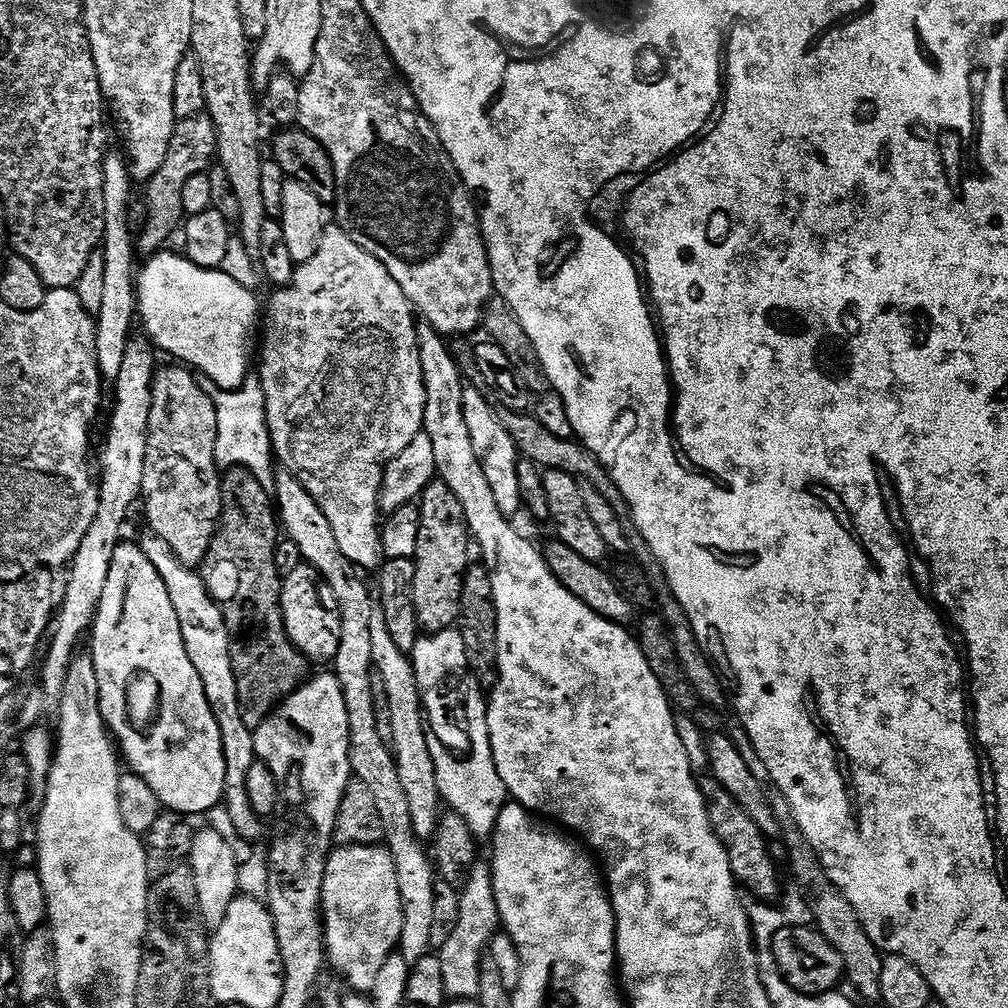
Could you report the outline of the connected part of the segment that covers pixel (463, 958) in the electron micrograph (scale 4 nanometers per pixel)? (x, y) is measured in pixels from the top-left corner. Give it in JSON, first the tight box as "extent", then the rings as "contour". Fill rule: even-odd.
{"extent":[438,862,501,1000],"contour":[[[488,862],[473,864],[462,885],[458,926],[450,934],[446,946],[438,950],[442,962],[442,978],[446,981],[446,990],[452,1000],[474,1000],[478,997],[478,974],[480,962],[485,957],[486,949],[491,945],[493,936],[501,927],[498,914],[498,902],[494,894],[492,865]]]}

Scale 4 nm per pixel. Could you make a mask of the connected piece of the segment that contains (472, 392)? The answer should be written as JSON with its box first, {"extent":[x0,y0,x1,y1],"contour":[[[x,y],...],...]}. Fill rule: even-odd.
{"extent":[462,387,524,518],"contour":[[[465,387],[462,394],[462,414],[466,414],[466,428],[470,430],[470,442],[474,442],[474,454],[478,454],[478,462],[486,474],[490,491],[498,501],[498,510],[502,510],[504,516],[516,518],[524,508],[521,487],[518,486],[518,462],[522,458],[514,439],[502,424],[497,409],[486,396],[477,388]]]}

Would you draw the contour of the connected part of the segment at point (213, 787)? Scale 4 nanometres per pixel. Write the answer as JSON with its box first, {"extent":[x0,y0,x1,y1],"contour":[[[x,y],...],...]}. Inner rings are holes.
{"extent":[90,542,226,818],"contour":[[[122,542],[114,550],[114,562],[110,562],[110,574],[106,578],[106,590],[102,590],[102,602],[96,611],[95,620],[90,625],[91,636],[90,655],[98,678],[100,709],[104,715],[104,723],[118,745],[118,752],[123,763],[150,785],[150,790],[158,794],[161,805],[169,812],[178,812],[181,816],[196,818],[199,812],[208,812],[215,804],[219,805],[224,799],[224,783],[226,782],[226,758],[220,727],[214,718],[214,710],[206,698],[202,678],[198,678],[198,670],[194,670],[194,662],[190,662],[190,654],[186,654],[186,642],[182,638],[182,626],[174,610],[174,602],[170,602],[170,590],[162,574],[158,574],[158,570],[154,568],[154,562],[150,562],[150,558],[146,558],[146,554],[140,549],[139,543]]]}

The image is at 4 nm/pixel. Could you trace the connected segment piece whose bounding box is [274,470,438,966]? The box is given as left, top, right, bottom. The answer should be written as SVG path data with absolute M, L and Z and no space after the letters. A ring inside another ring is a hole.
M280 470L275 473L274 476L274 504L278 509L278 520L286 531L287 539L298 542L298 550L304 555L304 563L309 564L311 568L315 568L320 574L321 581L326 585L327 591L330 593L332 591L332 596L336 601L334 601L335 607L338 609L340 614L340 621L342 622L342 638L340 639L340 645L338 646L338 654L334 661L334 674L338 678L338 682L342 686L342 694L346 698L346 710L348 711L348 721L350 722L350 750L348 751L348 757L350 758L350 766L352 767L352 774L355 779L366 782L366 786L370 786L370 794L374 794L374 802L378 805L378 814L382 814L382 826L384 827L384 840L386 841L386 847L388 853L394 858L394 866L396 867L396 873L398 874L398 894L402 894L402 934L400 935L400 942L398 945L398 955L404 959L409 966L414 965L418 962L418 958L429 955L430 949L432 948L432 943L430 942L430 930L432 929L432 907L434 906L434 886L436 885L438 876L434 871L434 865L432 863L431 855L426 851L425 845L422 843L419 836L417 836L414 826L410 822L410 804L406 802L406 794L402 790L402 782L398 778L398 766L396 765L396 757L392 755L392 749L390 747L389 741L382 734L378 734L378 718L374 718L374 690L372 689L372 651L370 650L370 614L372 613L374 607L374 596L368 593L368 588L364 585L364 580L361 573L358 571L356 565L350 563L346 558L346 554L342 554L342 550L338 550L338 542L334 538L334 530L330 530L330 522L326 522L326 514L322 514L322 510L318 506L318 502L314 502L314 498L310 498L310 494L303 486L297 482L295 476L287 470Z

